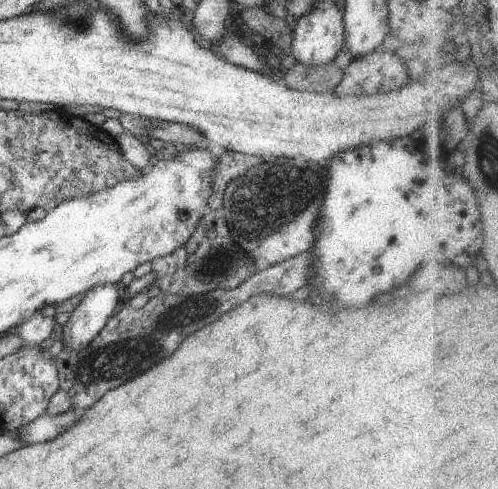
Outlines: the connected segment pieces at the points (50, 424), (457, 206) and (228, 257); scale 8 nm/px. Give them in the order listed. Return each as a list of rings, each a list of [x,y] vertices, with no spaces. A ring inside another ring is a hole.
[[[70,408],[62,414],[44,414],[21,426],[18,434],[22,440],[26,440],[28,445],[41,443],[56,438],[66,428],[76,424],[78,420],[80,420],[80,414],[74,408]]]
[[[404,136],[394,142],[370,142],[352,150],[338,152],[330,158],[327,188],[320,204],[320,216],[314,224],[316,240],[310,248],[314,260],[308,279],[313,290],[310,294],[312,300],[308,302],[314,302],[324,310],[338,310],[342,306],[364,306],[376,294],[402,284],[414,270],[420,268],[426,252],[440,252],[442,230],[446,232],[452,226],[456,226],[458,230],[466,230],[468,220],[482,220],[474,188],[464,178],[458,178],[462,172],[454,172],[452,168],[446,170],[446,166],[438,158],[432,158],[432,162],[424,160],[422,149],[428,142],[429,140],[419,136]],[[432,234],[438,234],[438,242],[432,242]]]
[[[212,211],[200,218],[196,230],[184,246],[168,256],[153,259],[151,271],[156,274],[153,285],[159,285],[162,293],[191,296],[236,288],[258,269],[259,266],[250,258],[250,254],[234,242],[230,229],[226,228],[226,220],[218,212]]]

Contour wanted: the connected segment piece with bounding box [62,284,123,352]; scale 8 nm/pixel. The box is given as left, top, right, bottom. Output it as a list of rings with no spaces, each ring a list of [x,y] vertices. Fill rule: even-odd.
[[[102,284],[94,286],[85,295],[63,328],[64,346],[76,352],[86,348],[106,326],[118,300],[123,296],[123,288],[120,284]]]

